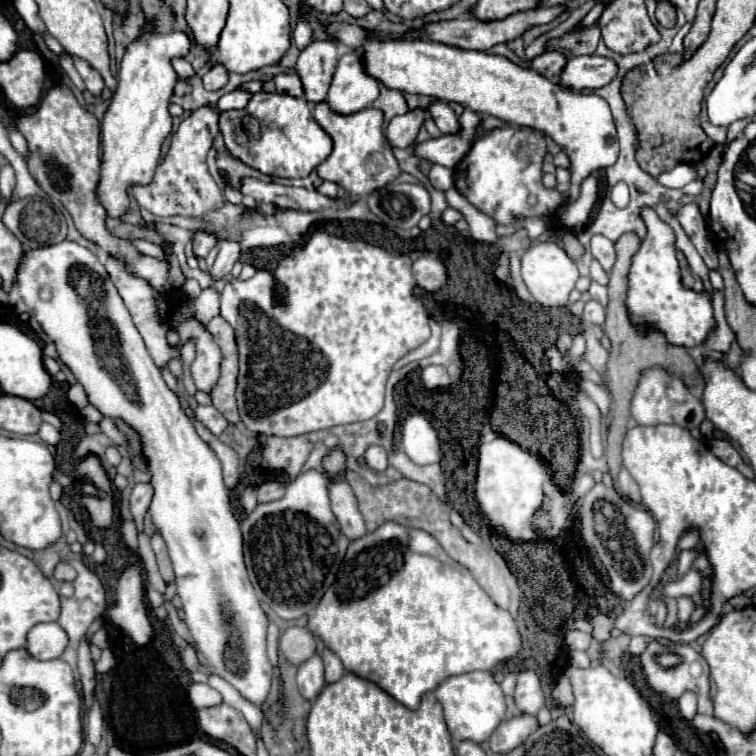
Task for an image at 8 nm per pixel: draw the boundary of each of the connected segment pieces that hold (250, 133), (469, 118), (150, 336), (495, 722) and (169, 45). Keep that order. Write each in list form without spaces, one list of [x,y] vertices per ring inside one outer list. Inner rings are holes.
[[[256,93],[242,111],[220,113],[218,125],[230,155],[264,175],[308,177],[332,151],[332,139],[312,119],[312,107],[304,99],[280,93]]]
[[[464,107],[464,113],[460,115],[462,131],[458,135],[442,135],[438,139],[418,143],[418,145],[414,145],[414,155],[420,159],[426,159],[430,163],[454,169],[460,163],[460,159],[464,157],[464,153],[468,153],[478,123],[480,123],[480,115],[474,113],[472,109]]]
[[[108,259],[108,261],[106,261],[106,269],[108,269],[108,275],[110,275],[112,283],[118,287],[120,297],[122,297],[124,305],[128,307],[128,311],[130,311],[130,315],[132,315],[132,321],[134,321],[136,329],[140,331],[140,335],[142,335],[142,339],[144,339],[144,343],[146,343],[146,347],[148,347],[154,363],[156,363],[160,369],[166,367],[166,363],[168,363],[172,357],[178,357],[180,345],[178,345],[176,349],[170,349],[168,343],[166,343],[168,325],[160,325],[158,319],[156,319],[156,291],[154,291],[146,281],[130,275],[130,273],[124,269],[124,263],[118,261],[118,259]]]
[[[472,671],[448,677],[436,687],[434,695],[444,707],[444,719],[454,741],[486,741],[492,735],[492,731],[500,725],[506,713],[504,693],[490,671]]]
[[[148,23],[124,53],[118,73],[118,89],[102,121],[102,179],[98,197],[110,217],[120,217],[128,209],[126,189],[130,185],[146,185],[154,177],[162,141],[172,131],[168,103],[178,81],[172,59],[186,57],[190,47],[192,41],[184,31],[172,29],[168,33],[158,33],[154,23]]]

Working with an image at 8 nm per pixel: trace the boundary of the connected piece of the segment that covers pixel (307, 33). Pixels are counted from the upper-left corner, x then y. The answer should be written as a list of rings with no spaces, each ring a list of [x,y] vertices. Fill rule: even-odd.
[[[300,21],[292,33],[292,39],[296,43],[298,49],[304,49],[308,43],[310,43],[310,37],[312,37],[312,27],[306,23],[306,21]]]

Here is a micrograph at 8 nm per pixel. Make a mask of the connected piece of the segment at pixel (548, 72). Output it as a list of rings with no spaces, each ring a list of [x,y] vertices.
[[[544,51],[534,61],[530,61],[530,67],[536,69],[540,75],[548,77],[550,81],[560,77],[564,65],[566,65],[566,57],[560,51]]]

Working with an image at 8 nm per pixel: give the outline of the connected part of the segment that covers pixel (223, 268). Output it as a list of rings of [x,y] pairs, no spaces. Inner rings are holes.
[[[220,241],[220,253],[214,261],[214,265],[208,269],[208,273],[212,275],[214,281],[220,281],[224,279],[232,265],[240,259],[240,245],[236,241]]]

